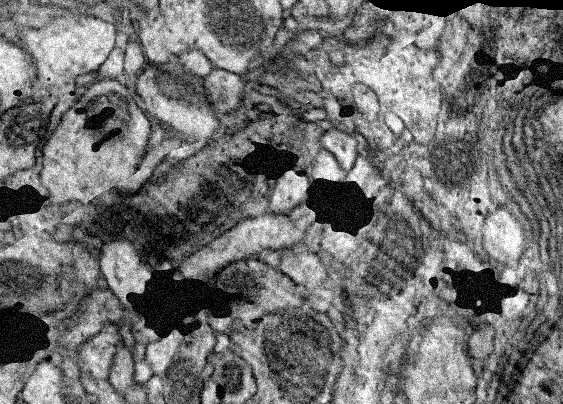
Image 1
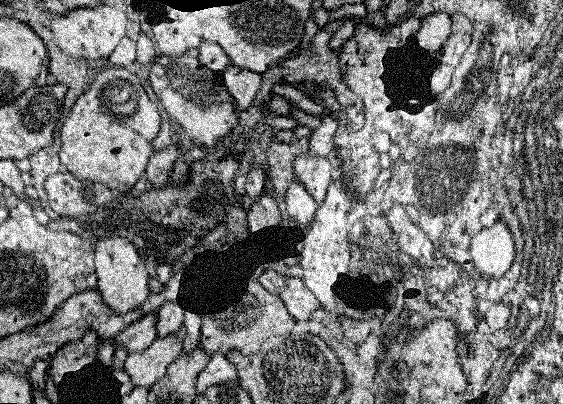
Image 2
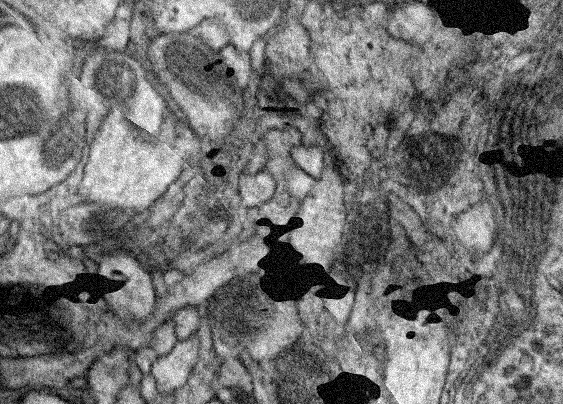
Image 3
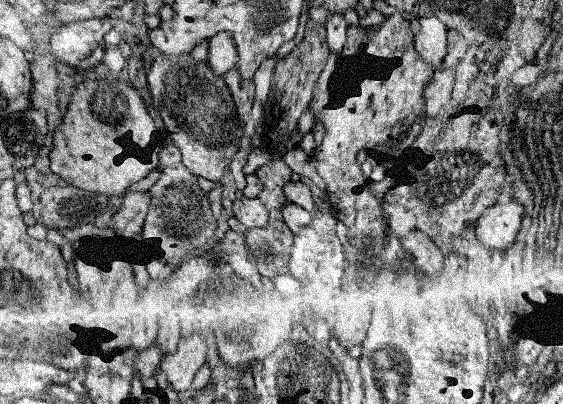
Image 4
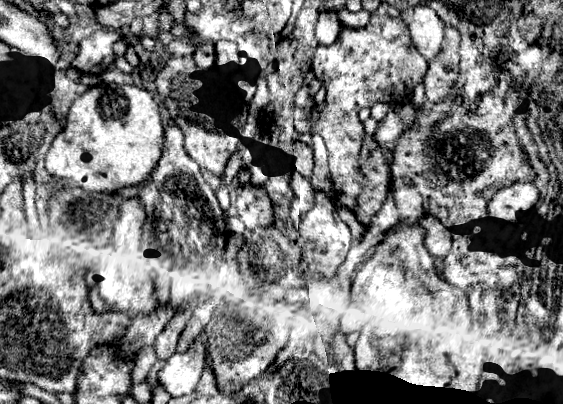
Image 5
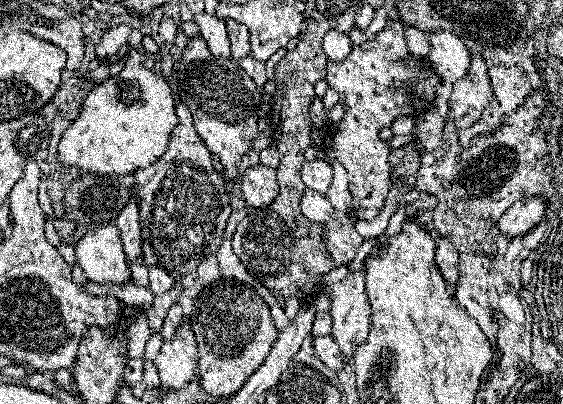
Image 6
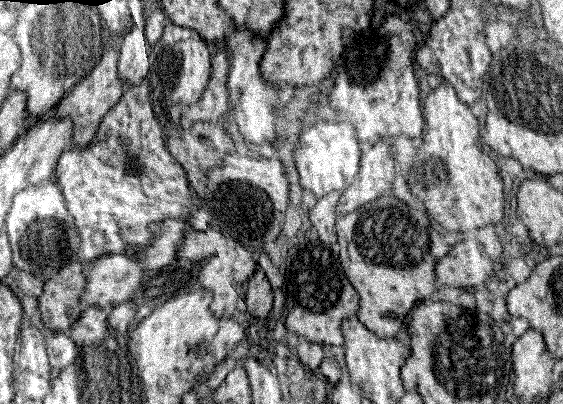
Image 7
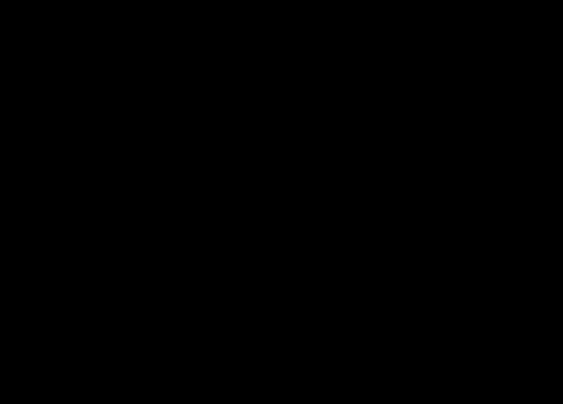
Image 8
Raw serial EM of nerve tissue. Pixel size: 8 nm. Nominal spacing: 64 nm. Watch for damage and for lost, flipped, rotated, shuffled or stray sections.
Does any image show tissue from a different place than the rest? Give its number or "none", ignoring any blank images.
7

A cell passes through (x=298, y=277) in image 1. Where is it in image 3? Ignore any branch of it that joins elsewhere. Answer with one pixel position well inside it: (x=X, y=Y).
(x=312, y=306)

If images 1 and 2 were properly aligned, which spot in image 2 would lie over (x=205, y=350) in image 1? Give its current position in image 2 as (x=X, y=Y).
(x=196, y=367)

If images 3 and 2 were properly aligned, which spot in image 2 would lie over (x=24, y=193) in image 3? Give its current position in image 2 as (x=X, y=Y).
(x=6, y=159)

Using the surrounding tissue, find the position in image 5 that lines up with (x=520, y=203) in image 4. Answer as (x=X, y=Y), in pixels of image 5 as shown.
(x=528, y=188)

